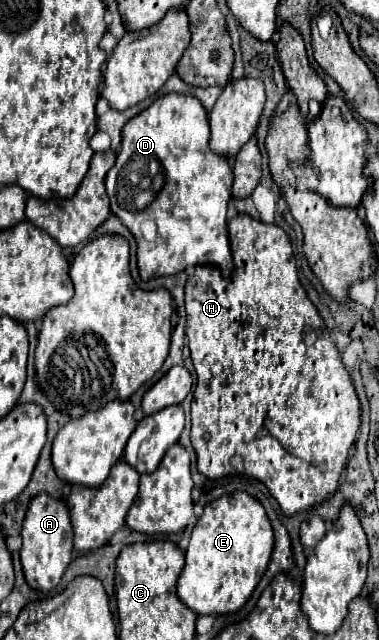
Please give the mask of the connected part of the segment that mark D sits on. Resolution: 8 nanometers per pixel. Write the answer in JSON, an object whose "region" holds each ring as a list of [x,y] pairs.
{"region":[[[166,94],[166,96],[160,96],[158,100],[154,100],[144,112],[140,112],[140,116],[134,116],[126,126],[124,126],[124,132],[122,132],[122,148],[118,152],[118,158],[116,158],[116,164],[114,168],[108,172],[106,176],[106,192],[110,196],[110,210],[122,220],[122,224],[134,234],[136,238],[136,244],[138,244],[138,250],[136,250],[136,256],[138,256],[138,270],[140,270],[140,278],[144,282],[148,282],[150,278],[156,278],[156,276],[170,276],[170,274],[176,274],[176,272],[182,272],[186,270],[188,266],[196,266],[196,264],[216,264],[220,266],[220,272],[224,276],[230,276],[234,272],[234,266],[232,266],[232,254],[230,254],[230,238],[228,238],[228,218],[226,218],[226,210],[228,210],[228,202],[232,200],[232,166],[228,162],[226,156],[220,156],[220,154],[214,154],[209,148],[210,127],[209,118],[206,108],[200,104],[200,100],[196,100],[194,96],[188,96],[188,94]]]}

